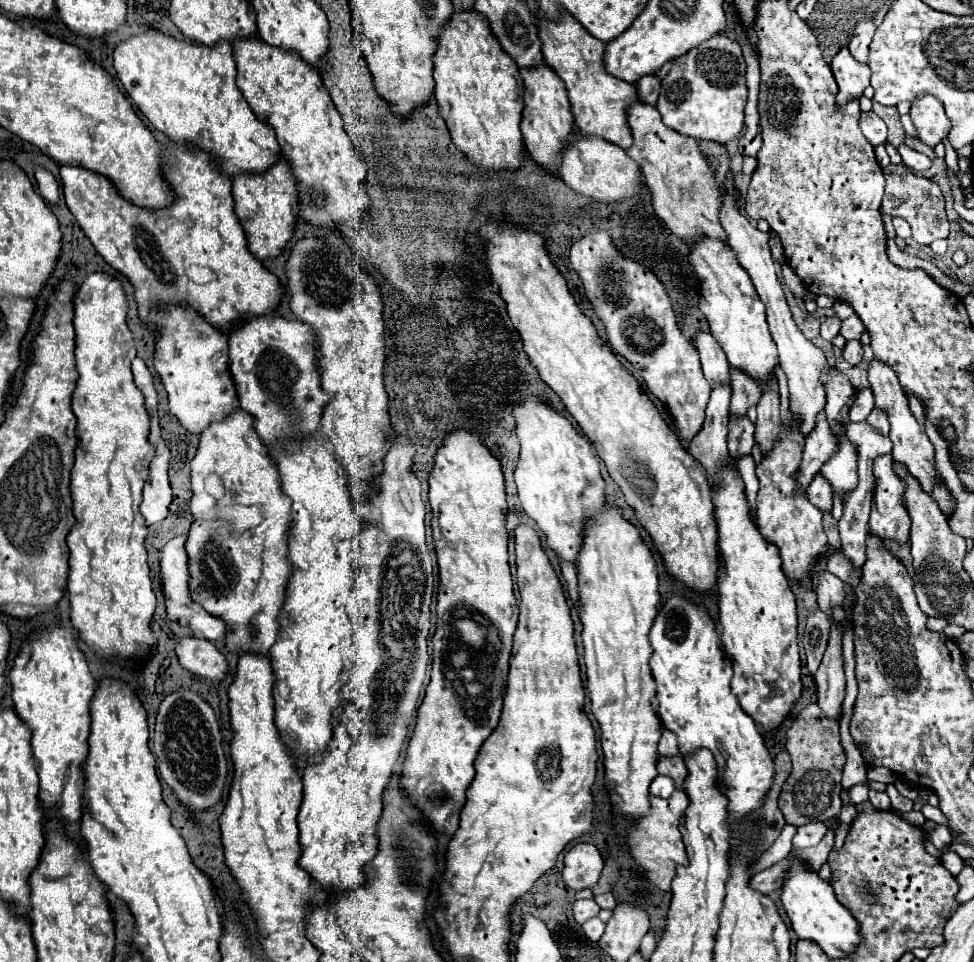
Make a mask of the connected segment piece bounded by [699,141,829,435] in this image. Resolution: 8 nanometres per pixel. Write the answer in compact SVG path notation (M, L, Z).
M699 141L699 149L705 157L705 161L709 163L709 167L713 169L715 177L717 177L717 185L721 185L721 225L727 233L727 243L735 249L739 263L745 267L745 271L749 273L749 277L753 279L753 285L761 297L761 301L767 307L767 323L769 323L769 331L771 337L779 349L779 363L789 379L789 393L791 393L791 409L799 415L801 419L801 433L807 435L813 427L815 427L815 415L825 407L825 385L821 385L821 369L829 369L827 357L825 353L815 347L811 341L807 341L803 337L803 333L797 329L793 315L789 311L789 305L785 301L785 293L781 289L781 283L777 279L777 271L775 271L775 261L771 257L769 251L769 235L759 231L757 227L753 227L747 219L747 215L739 209L739 201L735 197L737 187L735 183L727 177L727 173L731 171L731 157L725 145L715 143L715 141Z

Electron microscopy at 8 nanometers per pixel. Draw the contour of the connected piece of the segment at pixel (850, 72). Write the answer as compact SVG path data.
M841 49L833 61L831 61L831 71L835 75L835 81L839 85L839 95L837 95L837 105L847 103L849 99L859 99L863 95L863 89L869 85L871 69L869 65L861 65L849 49Z

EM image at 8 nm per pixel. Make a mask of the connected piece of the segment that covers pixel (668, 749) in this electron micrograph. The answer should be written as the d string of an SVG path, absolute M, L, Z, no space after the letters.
M665 727L659 741L659 755L677 755L677 735Z

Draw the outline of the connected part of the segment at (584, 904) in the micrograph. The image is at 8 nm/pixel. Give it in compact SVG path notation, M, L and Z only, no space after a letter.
M579 899L573 905L573 917L575 917L577 923L585 923L587 919L595 917L599 913L599 909L601 907L593 899Z

